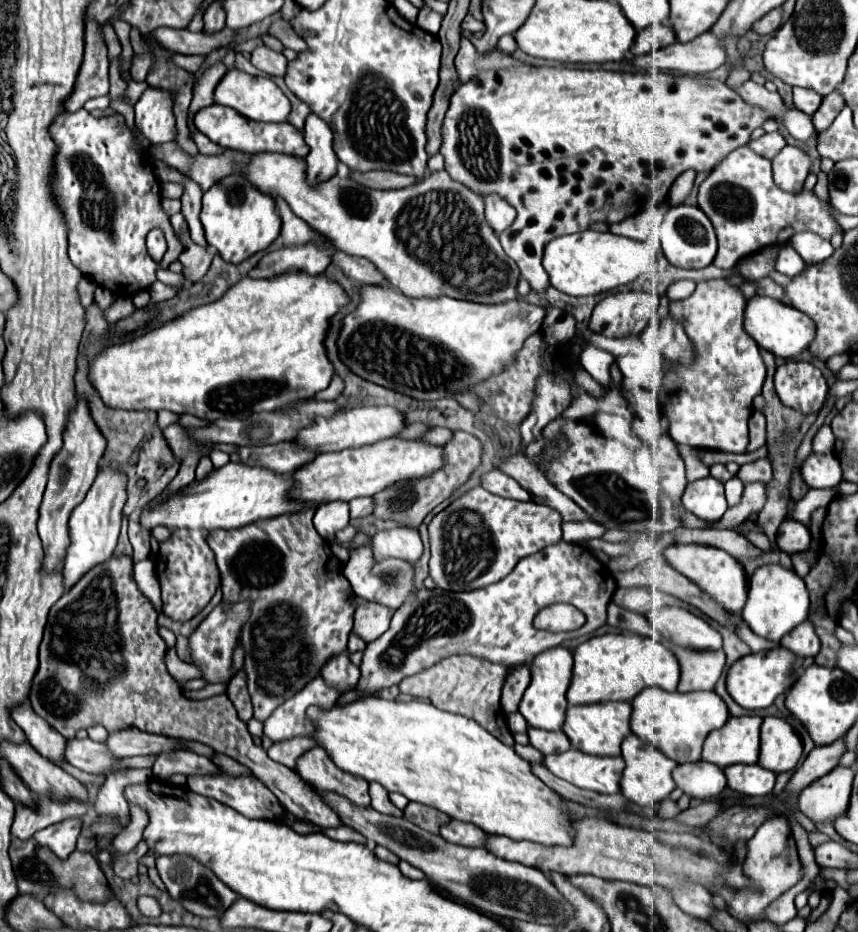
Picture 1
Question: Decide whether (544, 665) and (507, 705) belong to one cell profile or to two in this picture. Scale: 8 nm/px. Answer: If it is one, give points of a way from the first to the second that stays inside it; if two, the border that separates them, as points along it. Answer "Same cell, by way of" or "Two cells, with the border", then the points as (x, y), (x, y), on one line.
Two cells, with the border (519, 710), (520, 701), (522, 700), (522, 697), (524, 696), (526, 689), (528, 689), (528, 685), (530, 685), (531, 681), (531, 671), (529, 665)

